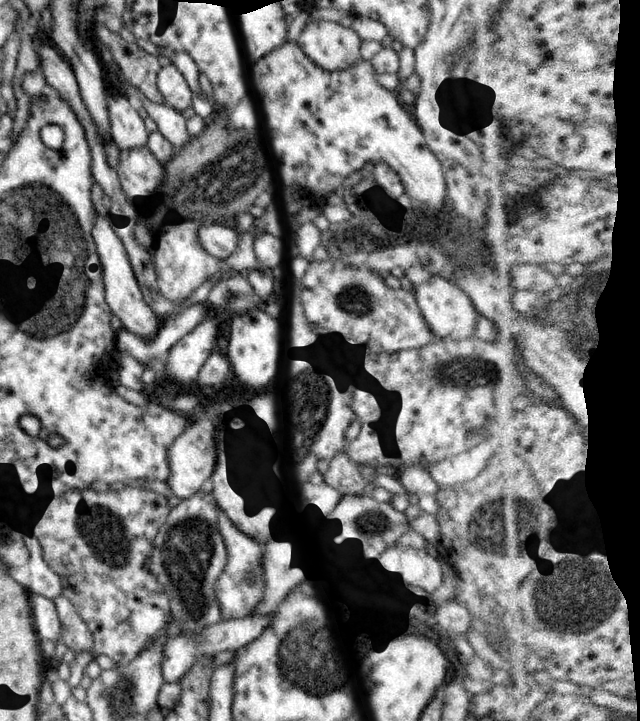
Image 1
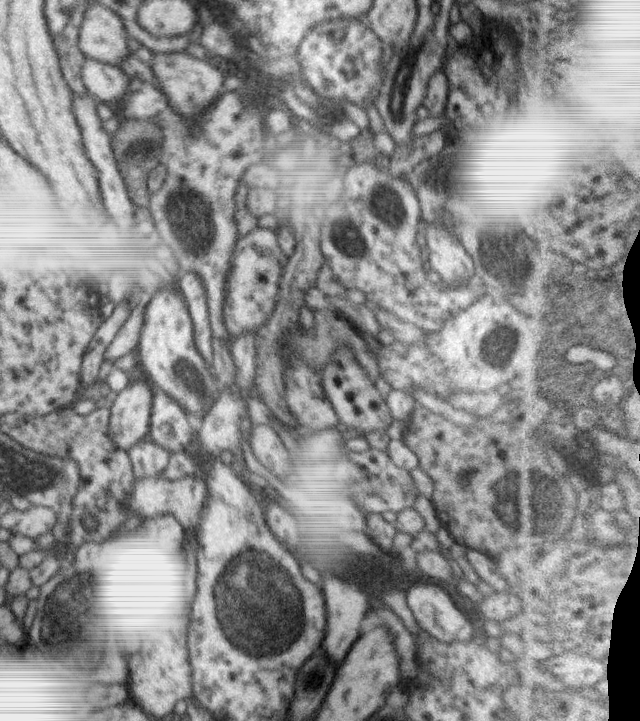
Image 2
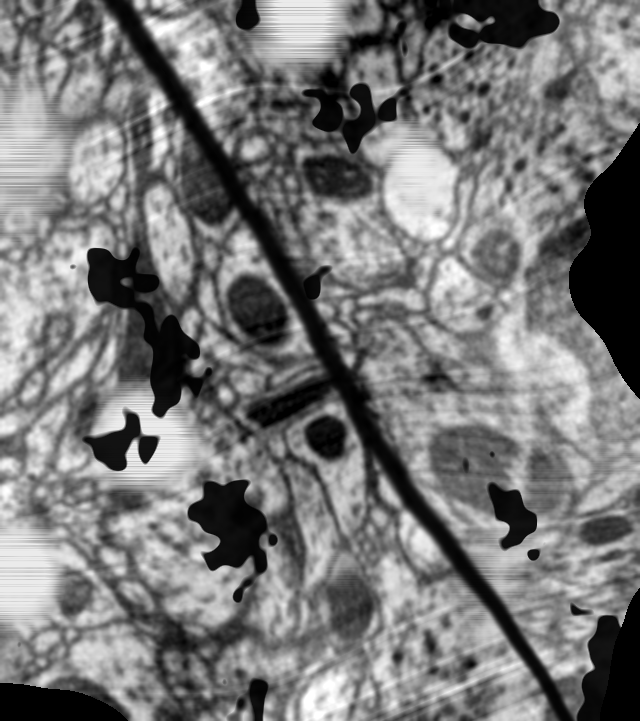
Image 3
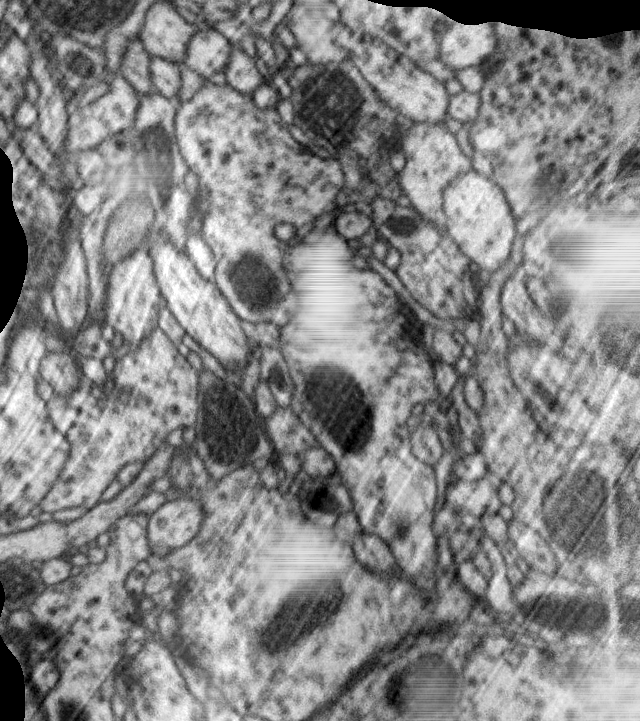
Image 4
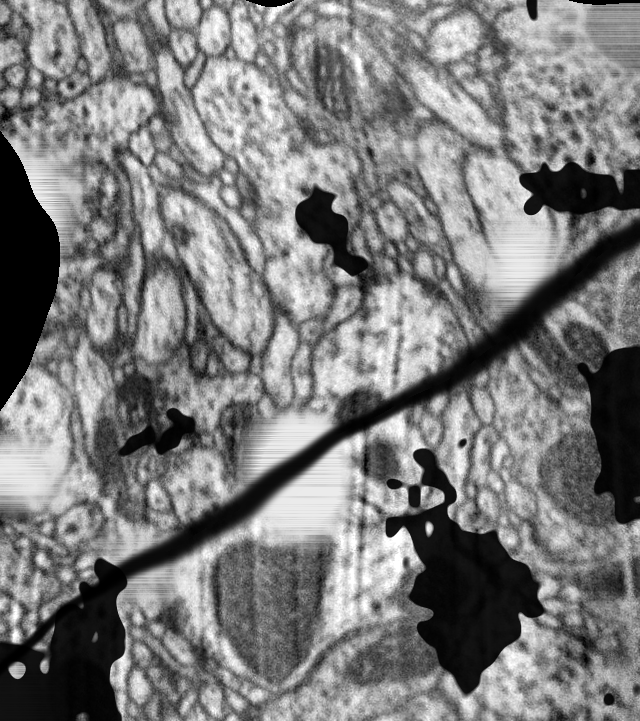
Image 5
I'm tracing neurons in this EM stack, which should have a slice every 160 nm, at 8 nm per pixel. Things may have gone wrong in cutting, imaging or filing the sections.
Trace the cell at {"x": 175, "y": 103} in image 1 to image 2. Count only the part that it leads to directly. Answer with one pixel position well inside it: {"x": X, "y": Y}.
{"x": 168, "y": 17}

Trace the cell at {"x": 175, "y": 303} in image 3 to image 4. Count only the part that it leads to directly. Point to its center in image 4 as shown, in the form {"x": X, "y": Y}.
{"x": 199, "y": 307}

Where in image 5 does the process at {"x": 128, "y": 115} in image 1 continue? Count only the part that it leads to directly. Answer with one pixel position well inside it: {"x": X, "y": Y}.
{"x": 182, "y": 8}

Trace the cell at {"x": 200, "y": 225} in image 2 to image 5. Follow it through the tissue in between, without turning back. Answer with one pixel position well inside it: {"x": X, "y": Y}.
{"x": 303, "y": 193}

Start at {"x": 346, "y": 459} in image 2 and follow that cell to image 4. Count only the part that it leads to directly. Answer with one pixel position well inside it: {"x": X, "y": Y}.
{"x": 483, "y": 498}

